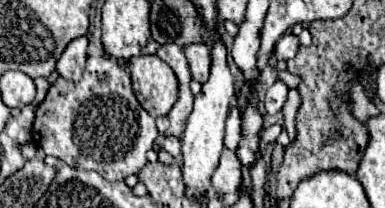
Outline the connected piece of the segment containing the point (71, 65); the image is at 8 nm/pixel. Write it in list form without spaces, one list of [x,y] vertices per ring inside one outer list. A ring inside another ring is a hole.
[[[80,37],[74,39],[62,53],[62,57],[56,63],[56,71],[60,73],[60,77],[68,79],[68,81],[80,81],[84,67],[86,67],[86,45],[88,39]]]

